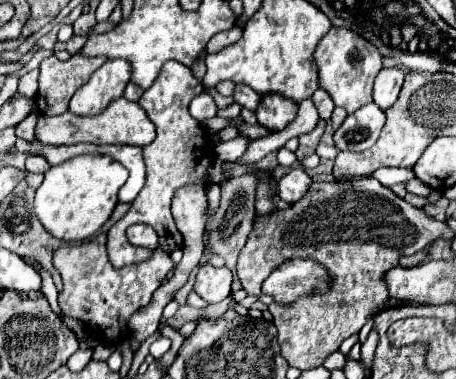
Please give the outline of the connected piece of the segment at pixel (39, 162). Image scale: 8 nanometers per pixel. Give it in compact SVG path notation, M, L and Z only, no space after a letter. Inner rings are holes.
M28 156L26 158L26 172L46 172L48 170L48 164L44 158L38 158L38 156Z

